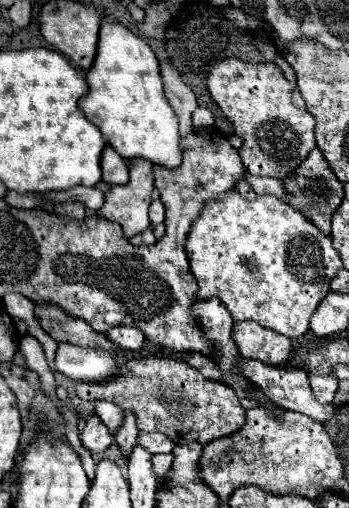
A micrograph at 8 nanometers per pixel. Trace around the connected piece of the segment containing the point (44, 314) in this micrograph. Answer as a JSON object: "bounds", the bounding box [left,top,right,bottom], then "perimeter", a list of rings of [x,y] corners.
{"bounds":[36,306,118,350],"perimeter":[[[36,306],[36,318],[40,320],[40,326],[54,338],[60,342],[76,342],[76,344],[84,344],[84,346],[92,346],[92,344],[100,344],[102,348],[112,348],[118,350],[114,344],[110,344],[106,340],[106,334],[98,334],[94,332],[84,320],[80,318],[72,318],[66,312],[62,312],[56,306]]]}

